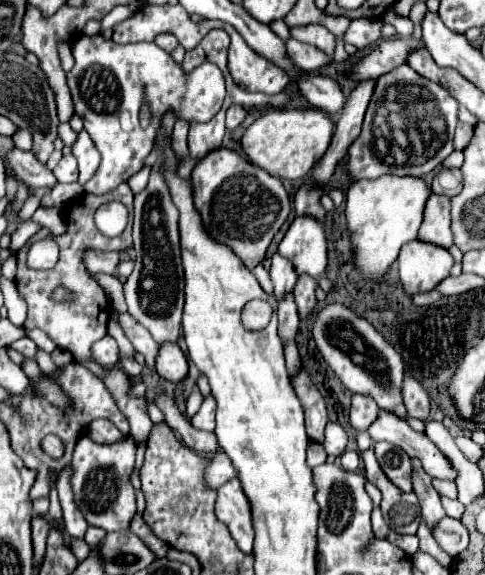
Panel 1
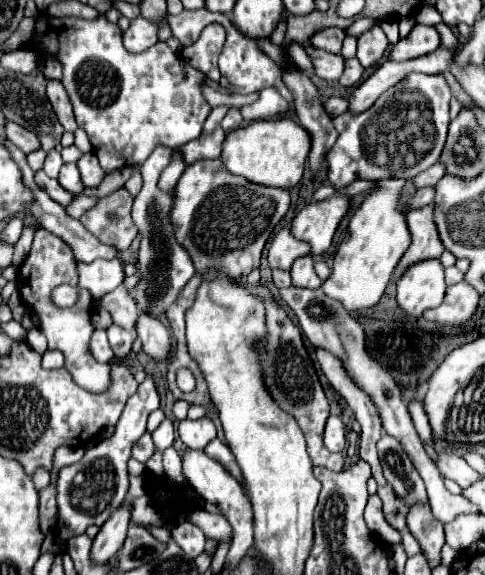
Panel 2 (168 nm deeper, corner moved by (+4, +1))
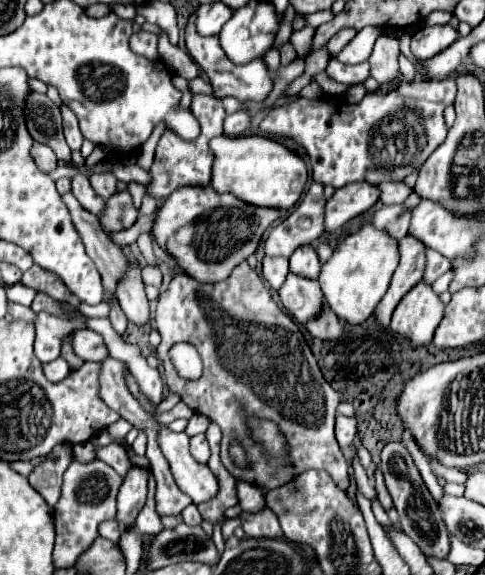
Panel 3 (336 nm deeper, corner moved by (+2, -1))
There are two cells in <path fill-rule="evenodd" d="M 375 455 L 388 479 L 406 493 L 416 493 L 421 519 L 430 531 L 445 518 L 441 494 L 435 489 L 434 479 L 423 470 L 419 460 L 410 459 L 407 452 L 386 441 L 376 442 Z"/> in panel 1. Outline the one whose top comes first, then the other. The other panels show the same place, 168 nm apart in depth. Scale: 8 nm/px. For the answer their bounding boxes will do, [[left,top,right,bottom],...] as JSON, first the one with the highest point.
[[375,441,412,493],[412,459,445,531]]

